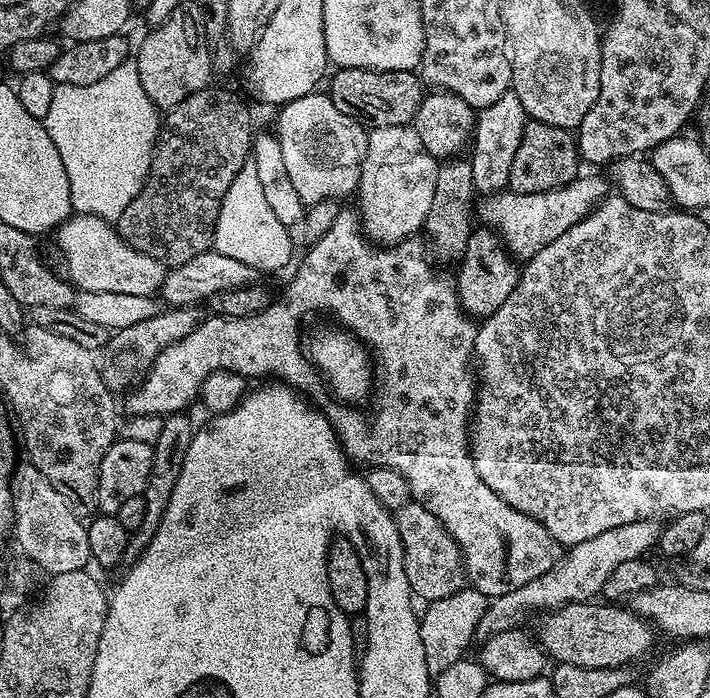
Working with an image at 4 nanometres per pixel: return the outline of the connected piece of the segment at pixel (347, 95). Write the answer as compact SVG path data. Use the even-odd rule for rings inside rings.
M336 68L331 76L330 95L334 106L338 106L346 118L354 118L368 130L411 125L418 114L420 101L426 95L415 71L376 72L372 68Z

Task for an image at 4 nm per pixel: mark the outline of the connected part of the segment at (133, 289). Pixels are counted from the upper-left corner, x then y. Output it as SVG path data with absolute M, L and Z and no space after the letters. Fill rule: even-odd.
M73 214L55 229L56 248L64 259L63 271L79 291L156 296L164 281L166 266L130 247L109 221L100 216Z

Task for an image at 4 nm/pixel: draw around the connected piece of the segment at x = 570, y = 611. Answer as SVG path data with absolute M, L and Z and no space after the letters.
M612 602L573 603L539 618L538 639L541 646L553 661L562 664L627 668L635 665L635 660L642 659L652 648L653 625L628 606L617 606Z

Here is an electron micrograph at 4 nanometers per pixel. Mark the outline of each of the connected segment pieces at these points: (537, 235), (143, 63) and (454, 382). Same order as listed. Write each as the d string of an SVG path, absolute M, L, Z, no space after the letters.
M577 175L575 180L558 190L546 190L538 194L505 190L485 195L481 199L484 201L480 200L478 204L479 223L491 228L504 241L509 256L517 261L527 262L531 256L538 254L538 250L554 242L554 238L562 238L562 234L570 230L570 226L582 222L582 218L589 216L592 209L609 195L610 184L603 175L584 175Z
M186 2L164 24L155 25L151 31L134 52L138 78L142 78L142 90L146 90L157 109L171 110L196 91L209 87L208 79L214 75L212 52L204 37L204 13L199 3Z
M341 207L338 218L334 221L334 226L330 226L330 230L326 230L326 234L322 234L322 238L311 241L308 253L300 260L300 265L296 268L296 273L292 276L292 281L288 284L288 289L284 292L284 297L280 301L269 303L267 308L256 312L253 316L214 316L209 315L207 318L201 319L200 324L190 334L186 334L186 338L182 338L178 342L174 342L170 346L166 346L166 350L162 350L162 354L158 354L158 358L154 358L154 362L150 366L150 370L144 375L143 380L127 393L128 416L171 416L180 414L185 411L184 408L192 399L196 400L200 396L200 388L203 386L204 379L211 372L218 370L236 372L240 376L253 378L253 376L268 376L273 381L287 384L290 388L295 388L297 392L305 397L313 398L322 392L322 377L316 371L316 365L312 363L309 353L300 345L300 323L307 318L311 312L329 312L333 316L335 323L339 327L349 331L361 344L370 349L371 359L374 361L374 400L376 396L376 409L372 412L372 421L367 424L364 416L352 406L345 406L340 402L332 402L329 408L326 408L326 415L332 429L336 432L336 438L340 442L340 447L344 449L344 455L349 461L355 462L357 465L371 466L374 468L389 468L390 470L398 470L402 474L405 482L408 484L408 491L411 499L420 503L438 518L442 526L446 528L450 535L453 536L454 542L460 547L463 556L464 571L466 580L473 588L477 588L482 595L495 598L500 595L518 590L520 586L525 586L526 582L533 582L546 574L552 566L560 560L562 555L562 546L554 537L546 530L546 526L542 526L542 522L538 522L534 518L524 516L518 510L514 510L514 506L510 506L506 502L502 502L502 498L498 498L498 494L494 494L494 490L490 490L490 486L486 486L486 482L482 482L482 478L478 474L478 470L474 466L474 458L470 447L470 417L474 411L476 403L476 389L478 387L477 377L468 369L468 363L471 365L474 360L476 350L476 334L478 324L473 317L469 316L460 306L460 299L456 293L456 281L453 273L439 272L434 265L428 261L430 259L429 249L426 247L425 241L420 238L409 238L398 242L397 244L389 244L387 246L377 246L364 235L360 227L360 214L355 207Z

